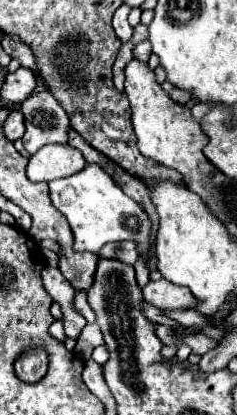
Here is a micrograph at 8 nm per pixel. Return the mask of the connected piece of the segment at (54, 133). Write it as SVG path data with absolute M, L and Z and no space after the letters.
M51 92L27 98L21 104L21 112L25 118L25 134L21 140L29 154L35 154L45 144L67 144L67 130L71 124Z

